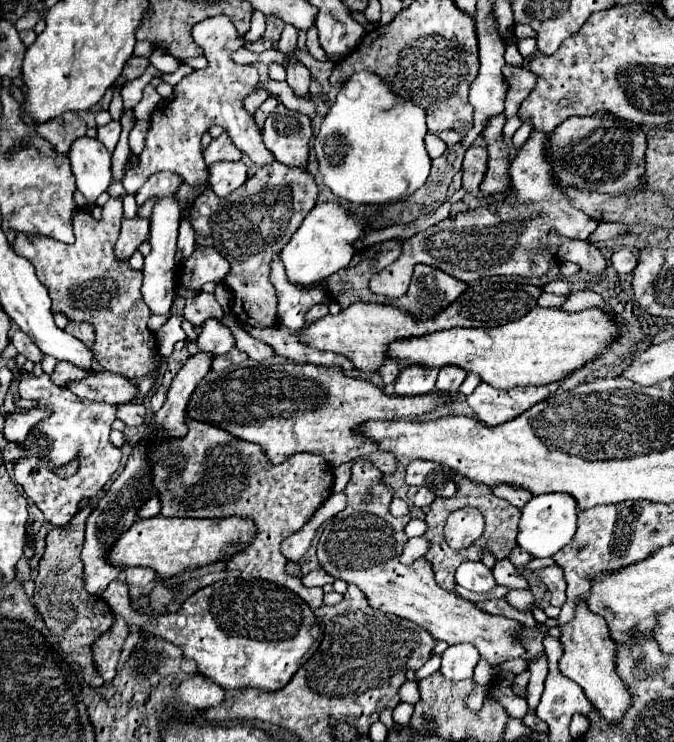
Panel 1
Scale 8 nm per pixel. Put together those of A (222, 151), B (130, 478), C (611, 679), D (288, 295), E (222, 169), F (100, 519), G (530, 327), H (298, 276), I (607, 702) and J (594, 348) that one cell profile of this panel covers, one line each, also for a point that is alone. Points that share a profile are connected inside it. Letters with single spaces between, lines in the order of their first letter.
A
B F
C I
D
E
G J
H

